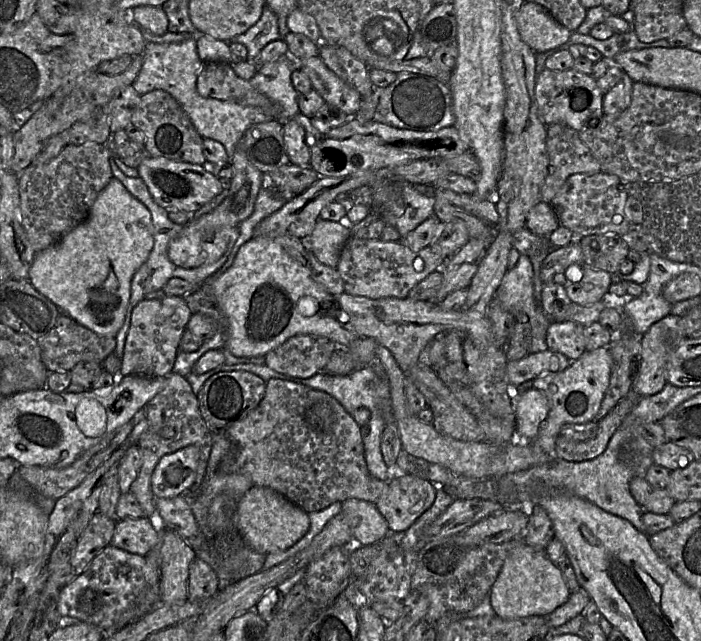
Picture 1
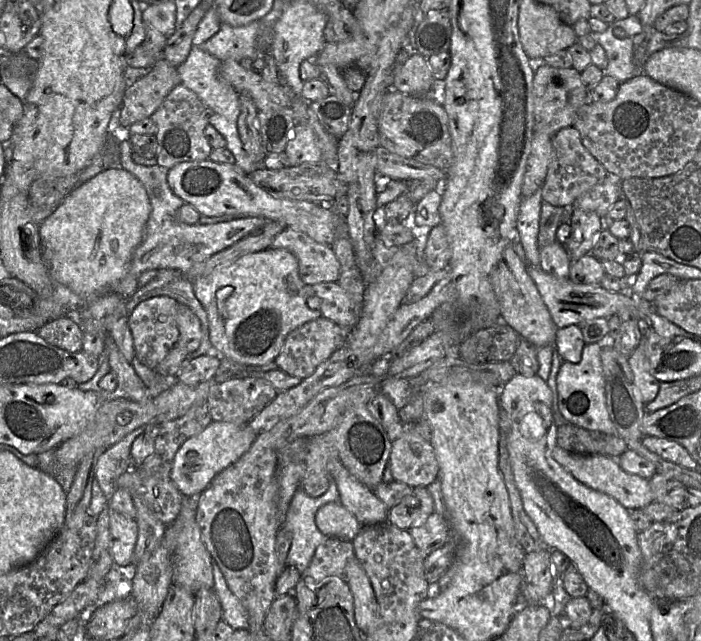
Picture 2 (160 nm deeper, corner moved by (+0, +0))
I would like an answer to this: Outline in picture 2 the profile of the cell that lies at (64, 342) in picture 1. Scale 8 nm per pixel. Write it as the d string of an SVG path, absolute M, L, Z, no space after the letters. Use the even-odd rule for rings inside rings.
M61 316L44 324L37 334L46 342L70 353L83 348L83 333L80 326L70 317Z

